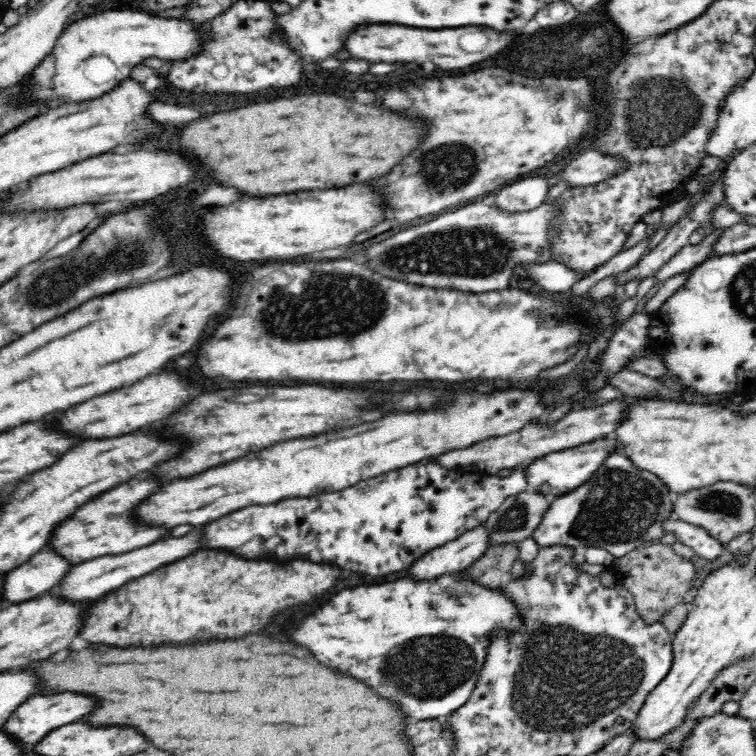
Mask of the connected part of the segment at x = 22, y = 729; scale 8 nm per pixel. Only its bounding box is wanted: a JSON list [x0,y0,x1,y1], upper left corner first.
[5,692,98,748]

